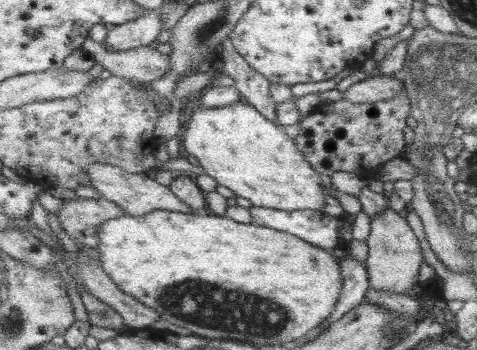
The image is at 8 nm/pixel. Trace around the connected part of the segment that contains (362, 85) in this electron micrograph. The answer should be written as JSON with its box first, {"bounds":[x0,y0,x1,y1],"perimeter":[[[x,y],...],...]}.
{"bounds":[342,75,405,104],"perimeter":[[[368,75],[366,79],[352,84],[342,99],[354,104],[374,103],[387,98],[394,98],[405,86],[398,78],[390,75]]]}

